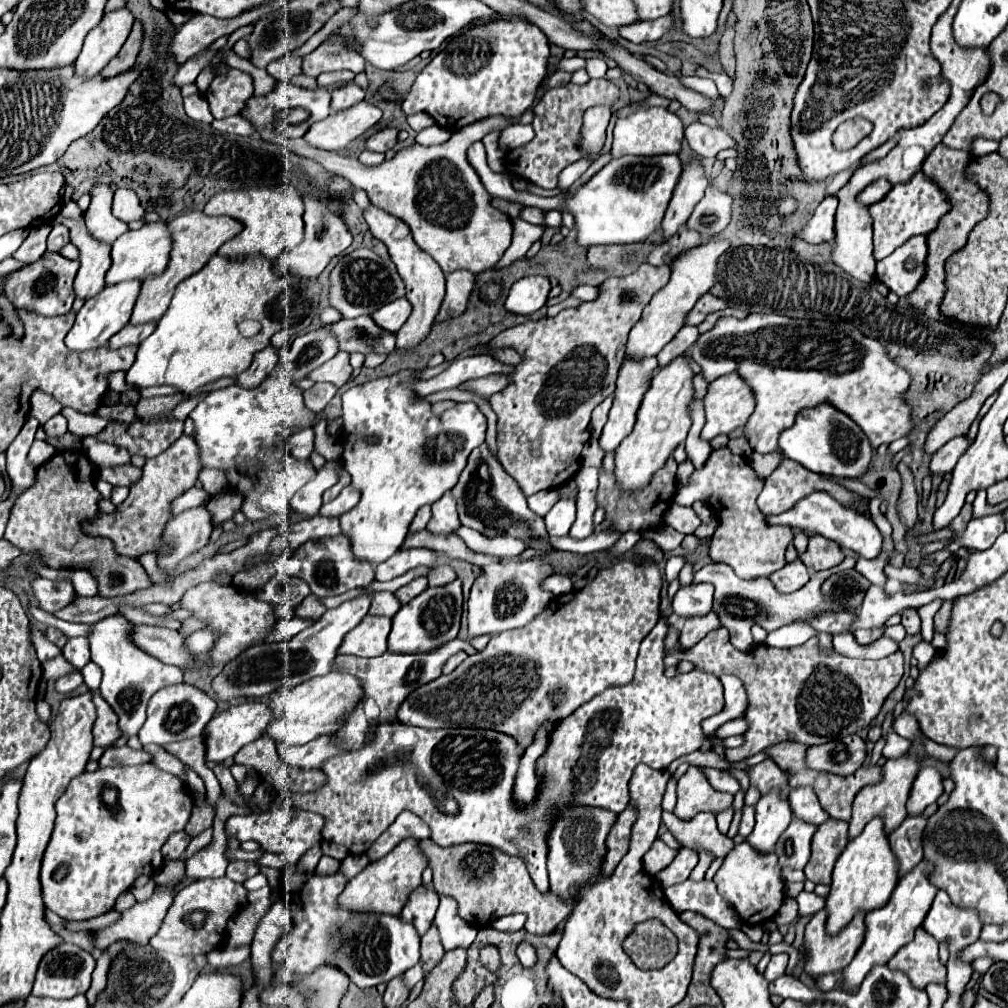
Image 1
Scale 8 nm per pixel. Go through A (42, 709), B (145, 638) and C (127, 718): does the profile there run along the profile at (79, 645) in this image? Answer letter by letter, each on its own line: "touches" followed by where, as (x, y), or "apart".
A: apart
B: apart
C: touches (89, 648)

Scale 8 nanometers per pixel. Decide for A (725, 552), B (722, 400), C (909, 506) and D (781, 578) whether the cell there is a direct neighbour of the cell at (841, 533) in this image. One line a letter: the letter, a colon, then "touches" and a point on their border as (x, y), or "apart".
A: touches (779, 523)
B: apart
C: apart
D: apart

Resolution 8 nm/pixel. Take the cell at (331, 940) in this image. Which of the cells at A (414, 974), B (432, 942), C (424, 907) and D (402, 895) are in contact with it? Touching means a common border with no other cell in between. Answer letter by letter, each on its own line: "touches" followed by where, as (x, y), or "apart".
A: touches (410, 968)
B: touches (419, 949)
C: touches (411, 924)
D: touches (359, 912)

